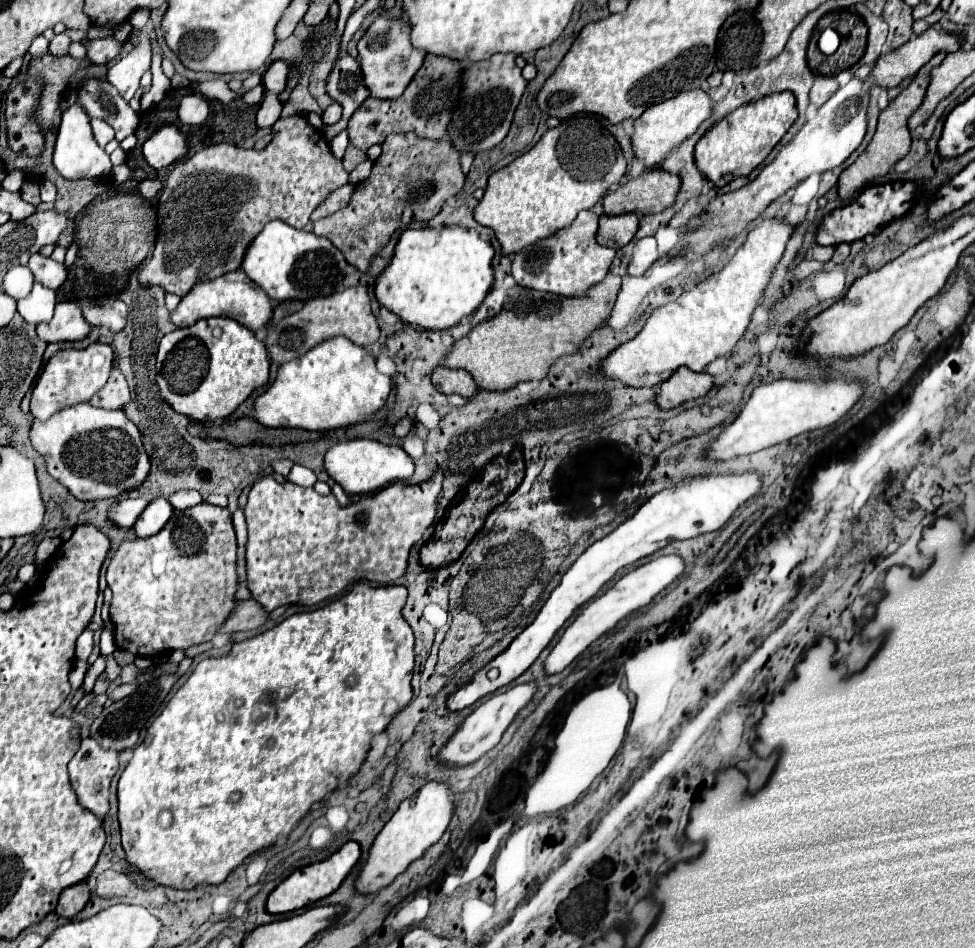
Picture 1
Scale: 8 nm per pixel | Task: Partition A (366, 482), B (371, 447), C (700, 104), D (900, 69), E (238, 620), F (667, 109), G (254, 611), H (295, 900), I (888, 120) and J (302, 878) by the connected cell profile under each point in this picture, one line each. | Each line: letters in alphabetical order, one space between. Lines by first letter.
A B
C F
D
E G
H J
I

